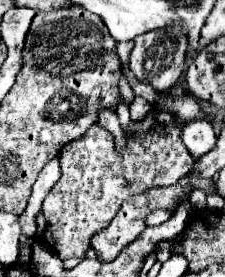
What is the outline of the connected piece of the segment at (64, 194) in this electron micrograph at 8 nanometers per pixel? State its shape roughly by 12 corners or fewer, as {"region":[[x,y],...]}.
{"region":[[182,118],[98,124],[58,154],[36,216],[60,260],[84,260],[124,200],[192,172]]}

